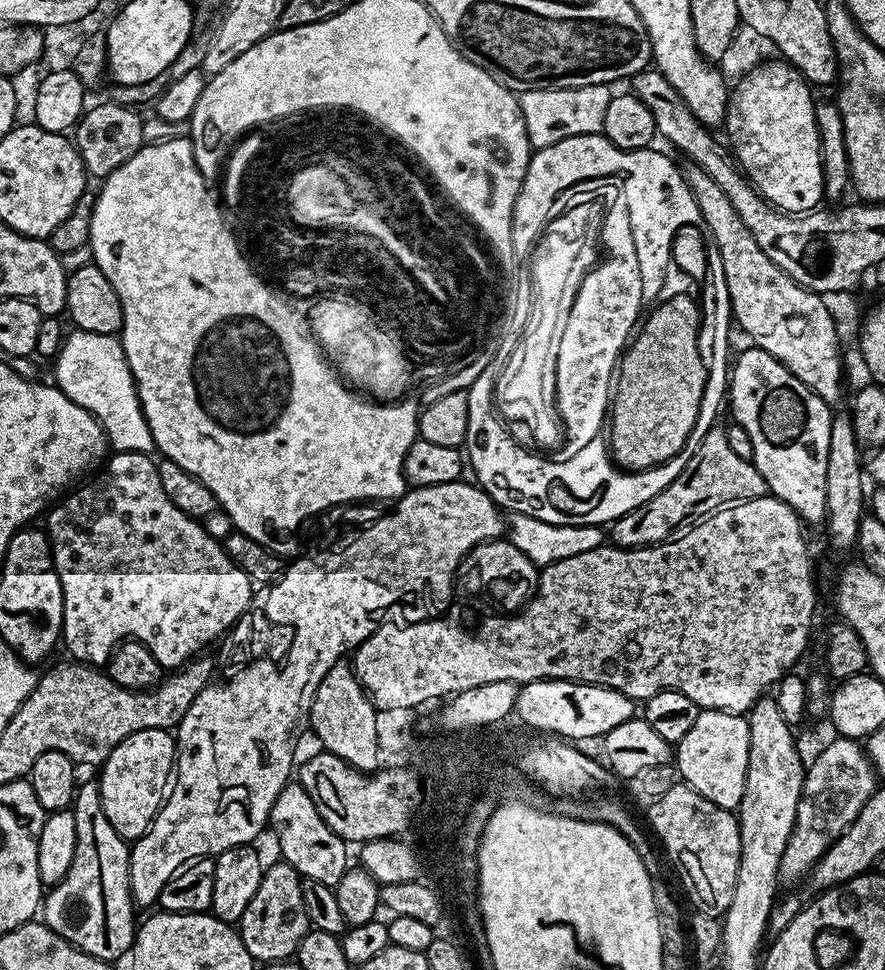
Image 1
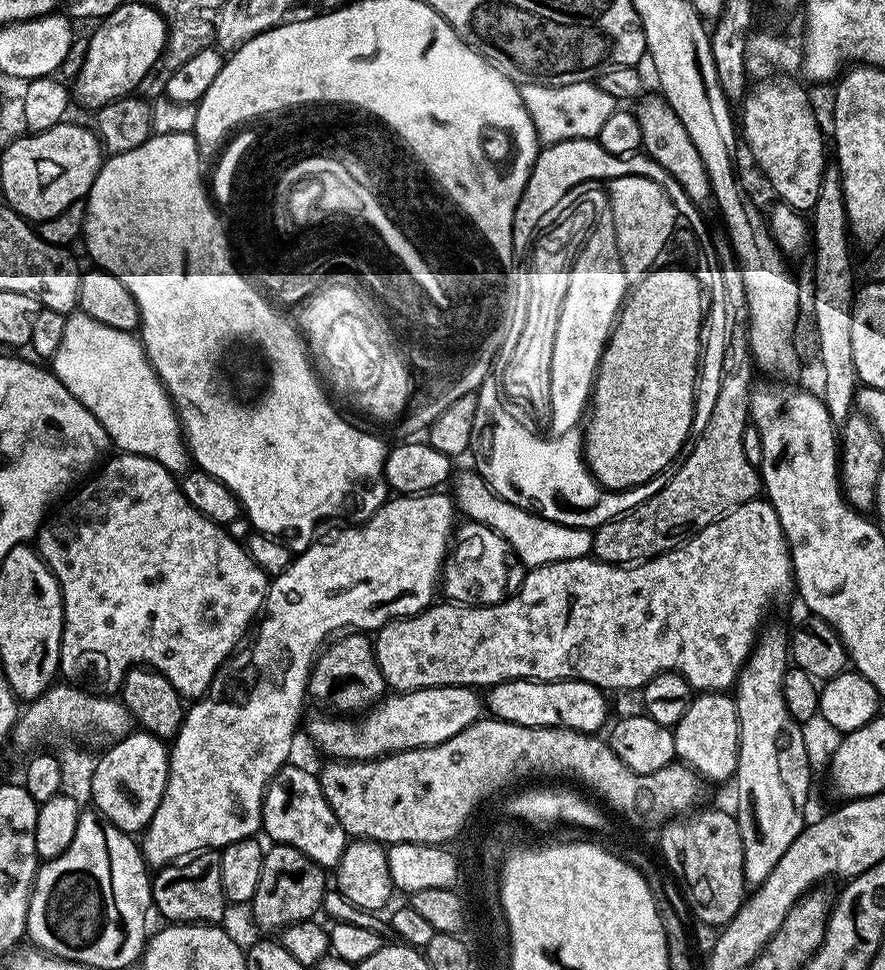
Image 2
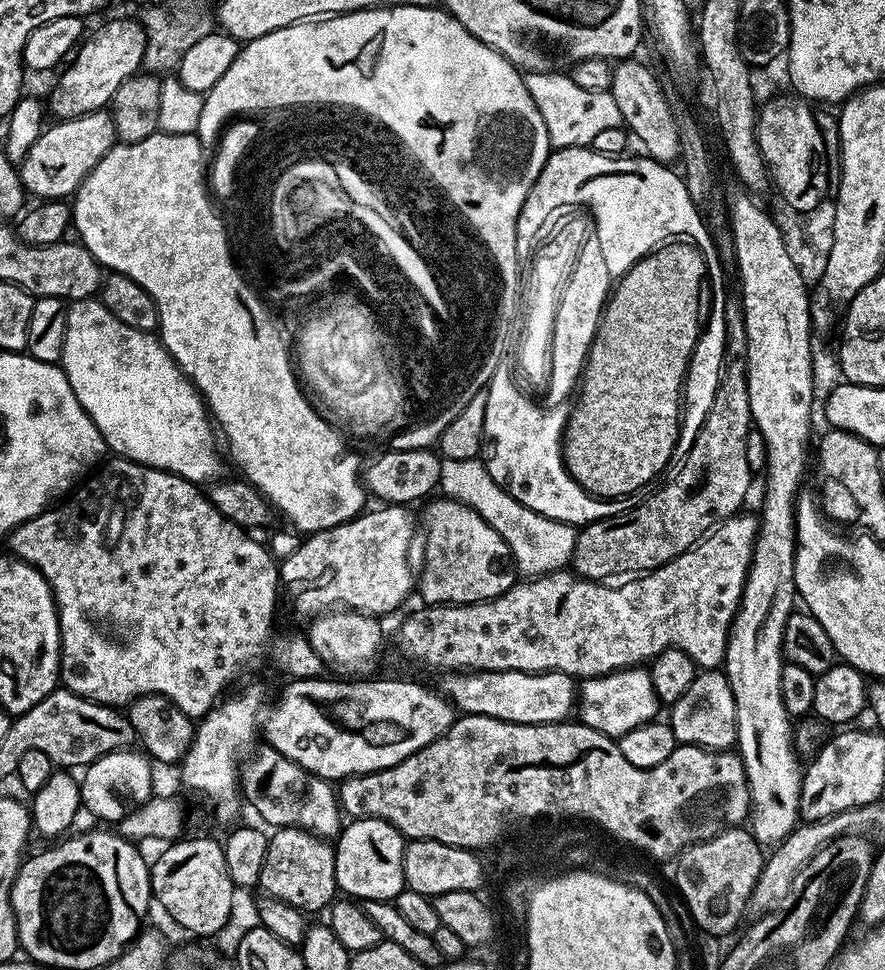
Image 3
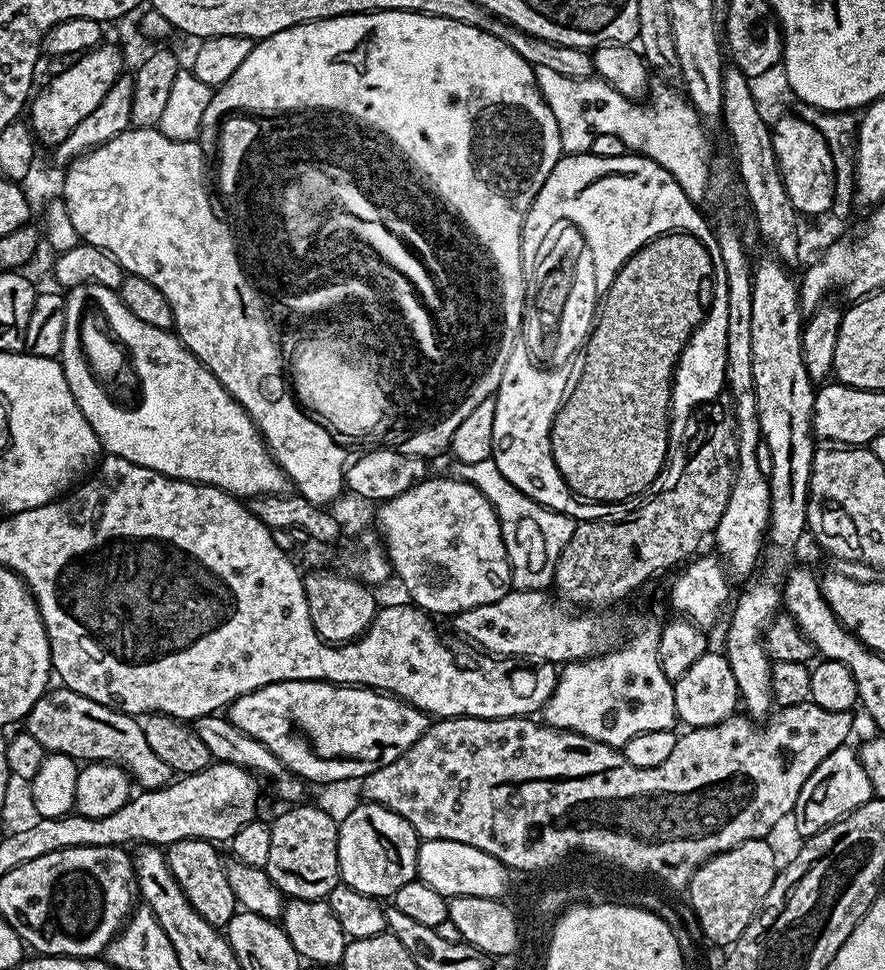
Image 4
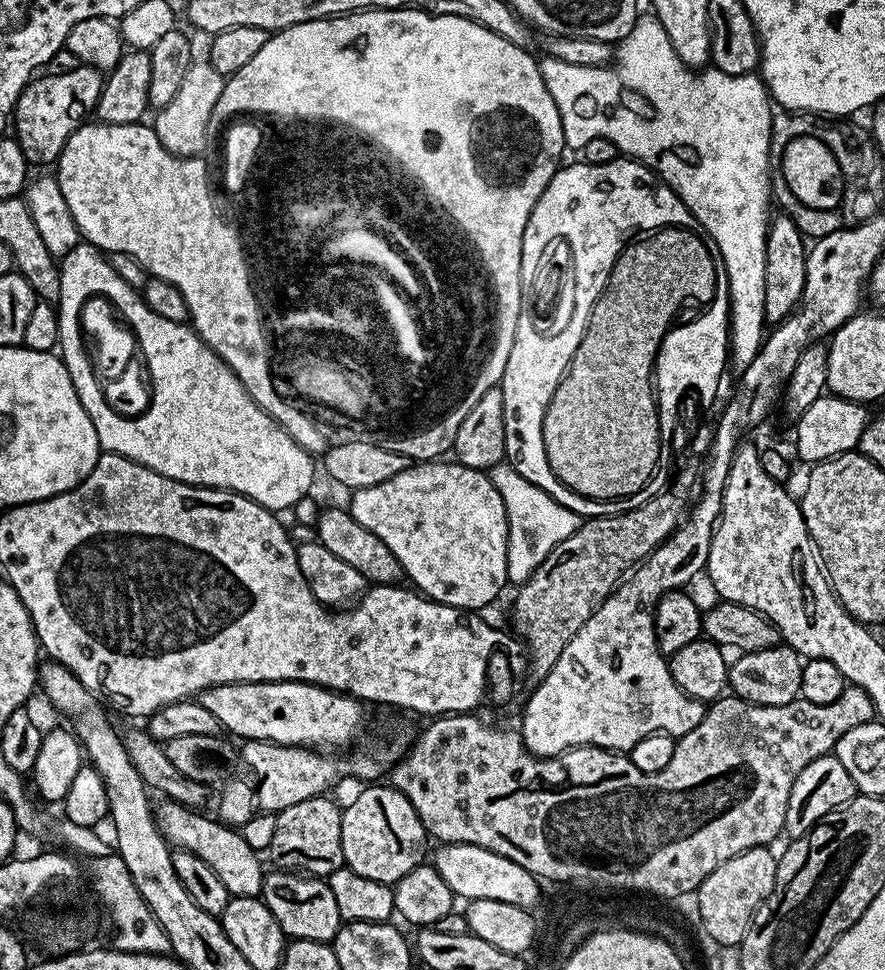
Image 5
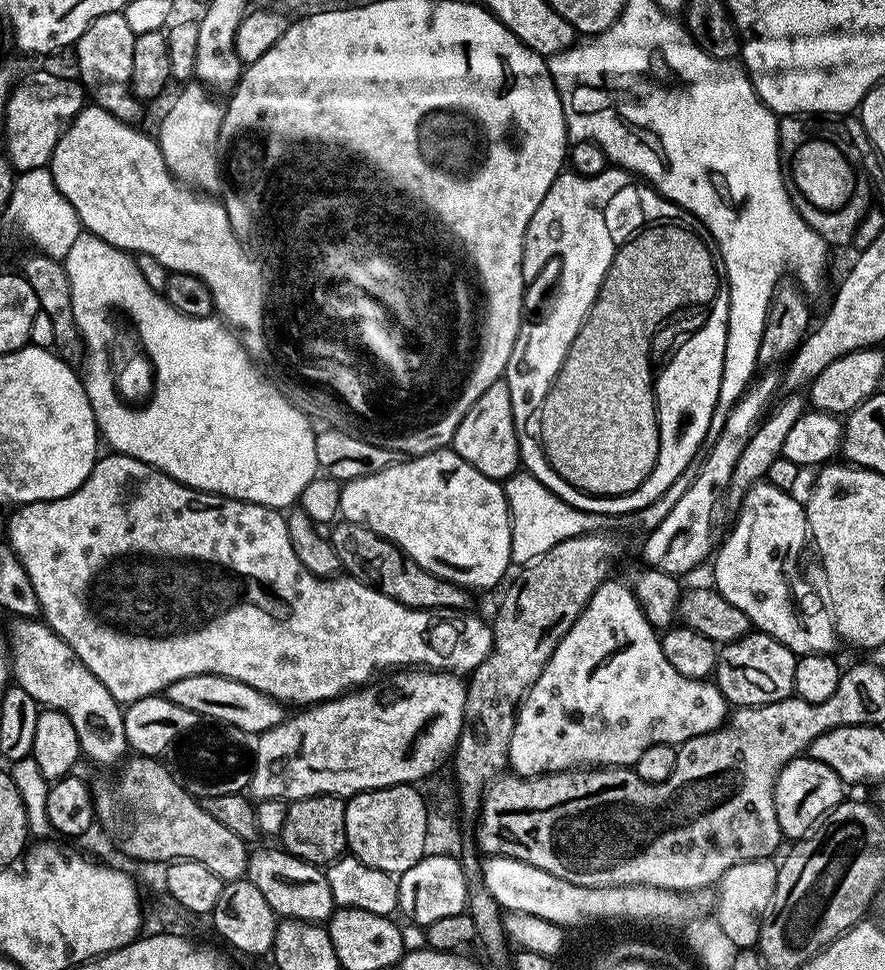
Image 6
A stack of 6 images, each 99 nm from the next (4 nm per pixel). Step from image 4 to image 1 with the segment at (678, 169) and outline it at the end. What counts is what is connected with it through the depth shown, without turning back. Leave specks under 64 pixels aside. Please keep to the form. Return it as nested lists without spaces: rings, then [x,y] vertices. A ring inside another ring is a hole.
[[[606,84],[526,90],[519,93],[520,113],[526,126],[529,145],[533,149],[545,148],[554,146],[554,142],[562,142],[562,138],[574,138],[582,134],[595,136],[603,133],[606,106],[610,106],[613,95],[613,89]]]

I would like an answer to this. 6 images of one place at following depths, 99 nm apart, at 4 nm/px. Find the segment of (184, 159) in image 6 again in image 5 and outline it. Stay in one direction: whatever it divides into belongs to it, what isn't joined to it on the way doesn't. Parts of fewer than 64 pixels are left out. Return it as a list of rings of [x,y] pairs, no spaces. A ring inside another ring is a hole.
[[[194,60],[182,78],[181,89],[174,94],[170,106],[155,113],[154,127],[162,146],[176,156],[200,156],[208,144],[208,127],[214,124],[212,111],[224,89],[225,77],[214,70],[207,60]]]

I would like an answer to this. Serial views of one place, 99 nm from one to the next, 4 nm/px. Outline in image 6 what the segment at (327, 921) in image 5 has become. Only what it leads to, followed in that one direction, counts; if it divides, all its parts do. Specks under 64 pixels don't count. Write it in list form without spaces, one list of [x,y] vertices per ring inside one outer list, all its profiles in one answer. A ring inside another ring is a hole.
[[[283,847],[260,848],[248,857],[246,879],[258,886],[262,898],[270,902],[277,917],[313,922],[327,921],[334,911],[330,882],[323,867],[307,864],[296,856],[285,852]]]

